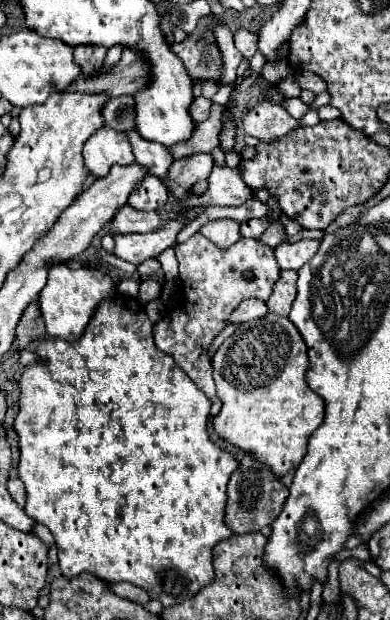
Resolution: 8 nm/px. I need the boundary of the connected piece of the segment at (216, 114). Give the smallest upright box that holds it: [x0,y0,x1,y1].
[169,104,223,160]

